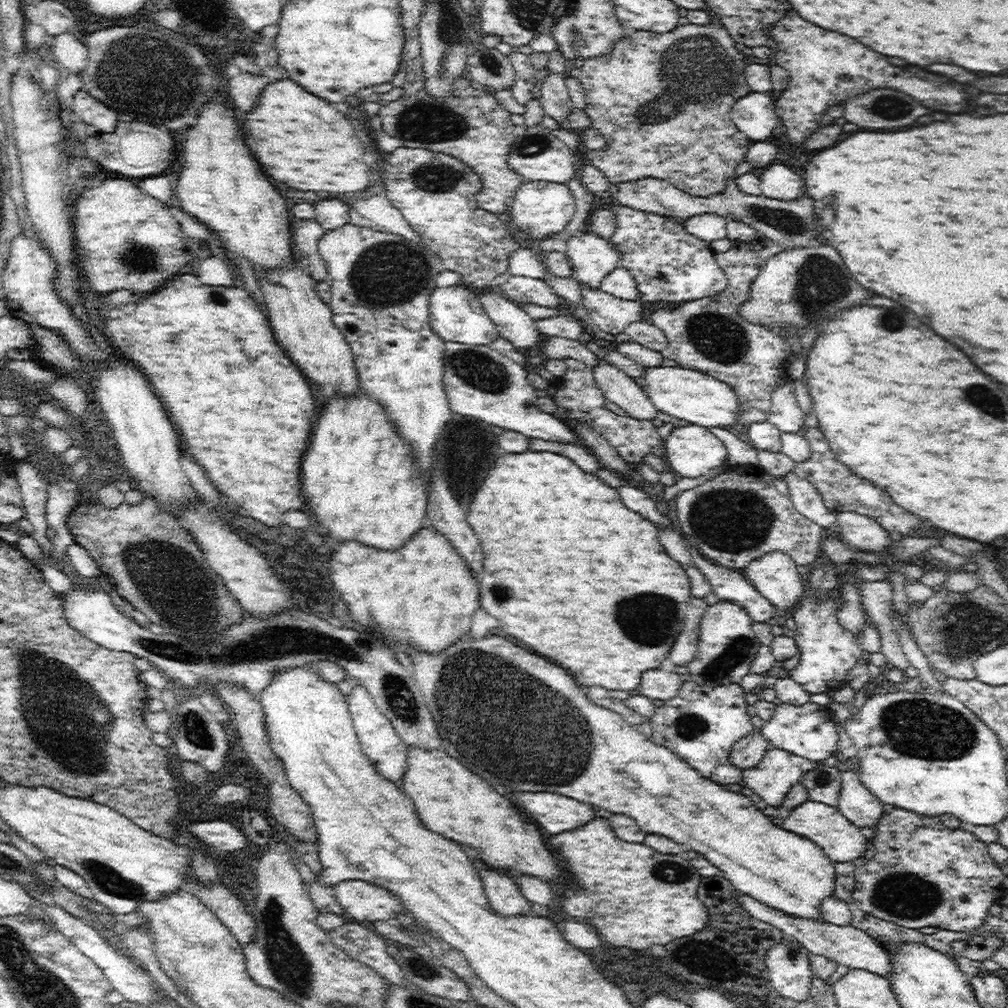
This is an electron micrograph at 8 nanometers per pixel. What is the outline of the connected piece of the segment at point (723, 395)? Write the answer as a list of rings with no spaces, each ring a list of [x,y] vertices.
[[[660,365],[646,368],[646,374],[642,377],[646,380],[643,388],[656,409],[674,416],[678,423],[692,423],[710,428],[732,426],[739,421],[745,421],[745,413],[740,411],[740,401],[734,389],[709,374],[680,365]]]

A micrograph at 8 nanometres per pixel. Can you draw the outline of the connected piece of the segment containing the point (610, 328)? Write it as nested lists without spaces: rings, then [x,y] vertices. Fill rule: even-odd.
[[[580,285],[582,294],[581,303],[592,320],[610,334],[616,335],[625,332],[633,322],[640,321],[642,307],[638,300],[624,300],[590,286]]]

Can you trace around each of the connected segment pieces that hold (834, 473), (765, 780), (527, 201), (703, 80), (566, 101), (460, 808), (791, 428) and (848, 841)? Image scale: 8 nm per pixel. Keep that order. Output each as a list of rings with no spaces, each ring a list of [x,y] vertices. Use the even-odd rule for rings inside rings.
[[[806,428],[805,437],[810,443],[811,458],[802,463],[797,463],[793,472],[799,478],[804,478],[807,482],[810,482],[819,491],[826,508],[829,508],[830,511],[836,514],[840,512],[854,512],[871,517],[894,537],[919,536],[919,533],[925,530],[925,528],[920,526],[920,518],[916,514],[904,510],[902,506],[898,506],[884,488],[880,488],[878,484],[872,484],[866,478],[862,480],[848,466],[840,464],[840,460],[832,452],[832,448],[830,448],[830,444],[824,438],[820,428]]]
[[[776,747],[769,748],[762,757],[760,764],[743,770],[742,785],[748,786],[754,793],[762,797],[768,803],[768,806],[770,806],[772,813],[780,813],[780,806],[790,788],[801,780],[805,772],[816,769],[819,765],[836,766],[838,765],[838,761],[835,756],[830,756],[826,760],[814,762],[784,749]]]
[[[526,181],[522,183],[514,196],[508,214],[510,216],[511,228],[519,230],[518,237],[529,238],[529,227],[538,229],[539,237],[550,238],[554,233],[562,232],[563,228],[570,222],[575,211],[575,198],[567,183],[560,184],[548,181]]]
[[[714,14],[710,22],[700,23],[699,25],[678,25],[668,33],[652,33],[648,30],[631,30],[628,36],[621,39],[610,55],[596,56],[584,60],[578,76],[586,93],[586,109],[584,110],[592,120],[591,126],[597,128],[606,139],[606,148],[604,150],[590,151],[583,149],[583,155],[587,164],[592,164],[600,169],[608,180],[613,183],[623,183],[635,181],[644,177],[654,177],[676,186],[680,190],[691,194],[692,196],[710,197],[713,194],[724,192],[724,185],[729,180],[736,180],[734,170],[738,164],[745,161],[745,154],[753,141],[748,138],[737,126],[734,126],[730,116],[731,106],[739,98],[748,94],[751,90],[745,79],[745,70],[747,59],[742,51],[736,49],[736,41],[722,26],[719,17]]]
[[[550,72],[546,78],[542,80],[541,96],[539,97],[545,114],[552,117],[562,129],[568,131],[566,120],[574,110],[574,103],[570,98],[564,75],[554,74]]]
[[[418,746],[408,747],[407,762],[408,770],[402,778],[404,792],[414,800],[420,820],[428,830],[478,848],[482,860],[490,866],[538,876],[544,881],[560,878],[556,860],[548,852],[538,826],[520,808],[510,804],[508,798],[486,786],[478,774],[472,774],[472,770],[446,752]]]
[[[786,381],[772,392],[771,409],[767,421],[777,426],[781,432],[798,432],[805,429],[806,414],[800,409],[792,381]]]
[[[808,799],[804,804],[784,814],[784,828],[813,840],[829,856],[832,862],[852,862],[864,857],[866,853],[866,837],[859,826],[850,822],[836,806],[828,806],[823,802]]]

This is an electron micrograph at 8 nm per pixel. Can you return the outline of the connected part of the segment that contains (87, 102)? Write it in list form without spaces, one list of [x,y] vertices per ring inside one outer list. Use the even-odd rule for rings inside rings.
[[[83,88],[74,95],[70,108],[80,116],[80,120],[86,122],[86,124],[96,126],[98,131],[112,132],[116,128],[119,114],[112,110],[112,108],[106,106],[104,102],[94,98],[94,96],[90,95]]]

